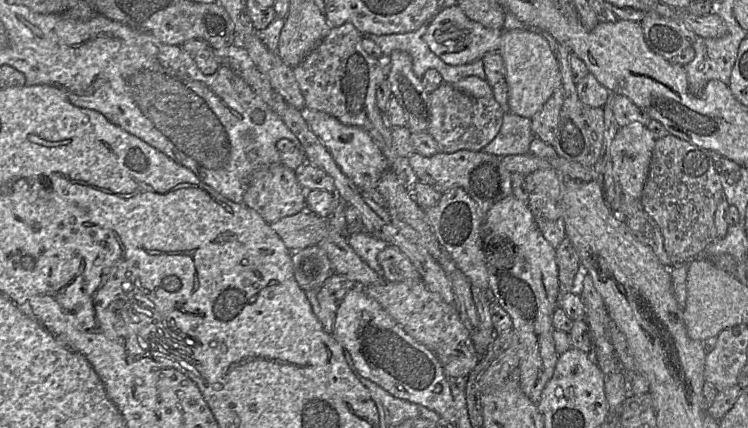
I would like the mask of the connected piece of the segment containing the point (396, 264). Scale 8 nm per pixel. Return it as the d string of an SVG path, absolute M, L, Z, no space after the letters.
M387 245L377 256L380 275L388 282L419 279L420 275L411 261L395 246Z

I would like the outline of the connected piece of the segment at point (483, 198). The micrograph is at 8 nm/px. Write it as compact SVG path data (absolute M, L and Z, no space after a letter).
M458 150L453 153L441 153L440 152L433 156L423 156L423 155L420 155L418 152L413 152L407 158L408 158L409 165L411 166L412 170L414 171L418 181L432 186L436 191L440 192L441 194L445 193L446 191L448 191L449 189L454 188L454 187L463 188L467 192L467 194L476 203L476 205L478 207L478 214L482 218L482 225L483 225L483 221L484 221L488 211L492 208L492 206L512 194L512 184L511 184L511 174L512 173L504 168L504 166L501 163L501 157L496 156L494 154L488 154L484 151Z

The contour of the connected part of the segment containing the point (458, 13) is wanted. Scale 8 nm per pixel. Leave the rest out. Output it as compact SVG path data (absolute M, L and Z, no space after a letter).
M459 5L443 7L428 23L423 40L430 50L446 64L457 66L482 59L483 55L498 51L502 30L491 29L469 19Z

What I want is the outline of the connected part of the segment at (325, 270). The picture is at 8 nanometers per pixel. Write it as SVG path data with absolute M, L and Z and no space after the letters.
M317 245L292 251L292 266L294 278L304 291L320 289L332 274L328 257Z

